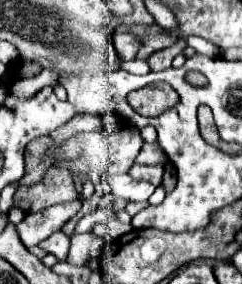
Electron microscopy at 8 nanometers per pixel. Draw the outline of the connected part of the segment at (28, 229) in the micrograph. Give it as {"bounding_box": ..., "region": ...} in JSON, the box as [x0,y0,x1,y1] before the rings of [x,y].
{"bounding_box":[17,198,81,248],"region":[[[81,198],[73,200],[73,202],[67,202],[67,204],[57,204],[57,206],[51,206],[47,210],[41,210],[41,212],[33,212],[33,214],[27,214],[17,226],[17,234],[21,238],[21,242],[31,248],[31,246],[37,246],[41,240],[49,238],[53,232],[61,230],[61,226],[71,220],[79,210],[81,210]]]}

